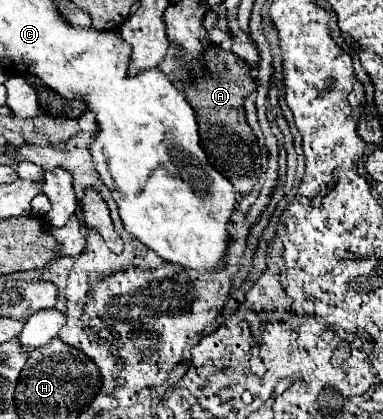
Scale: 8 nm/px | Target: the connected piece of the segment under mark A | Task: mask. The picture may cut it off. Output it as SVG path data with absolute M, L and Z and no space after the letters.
M207 45L203 51L203 61L205 73L197 77L197 87L189 87L185 99L197 115L201 147L207 159L223 177L233 183L241 195L247 195L257 183L259 145L245 121L243 99L249 97L257 85L251 77L251 69L247 69L245 61L239 59L233 51L225 51L219 45Z

